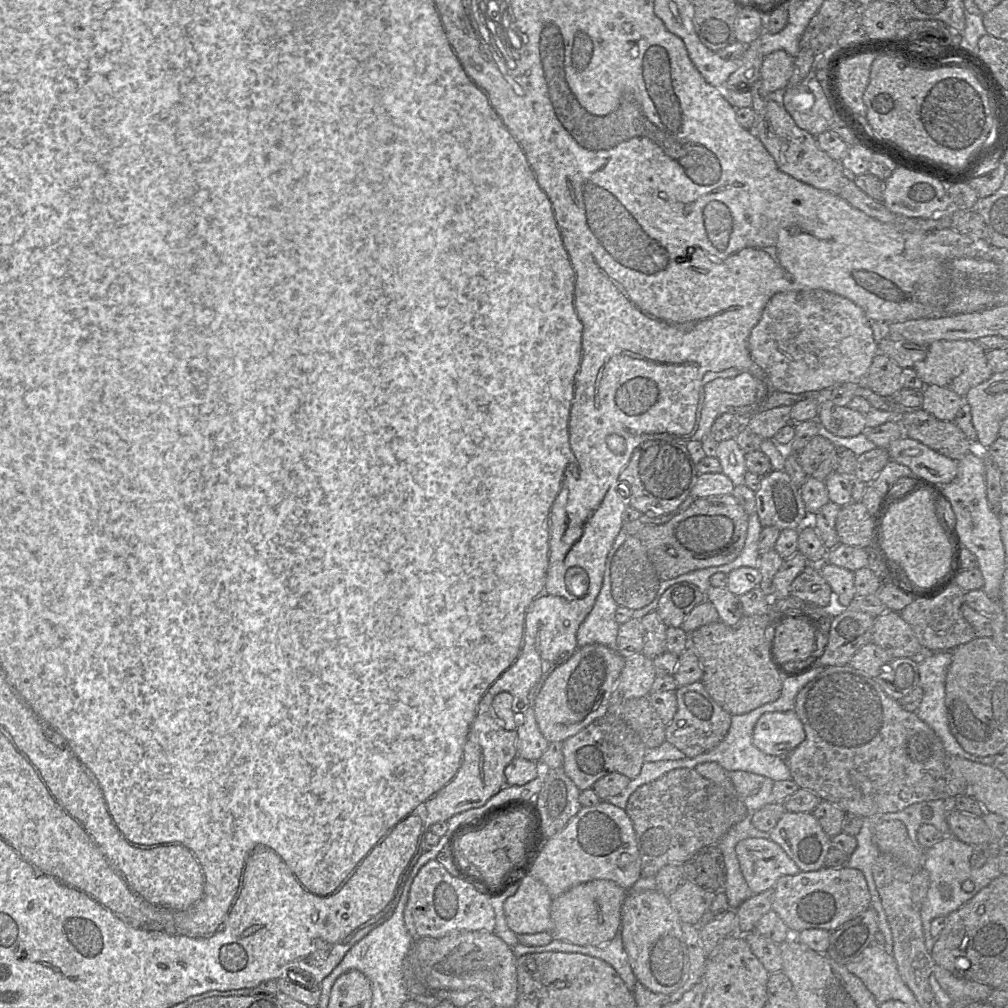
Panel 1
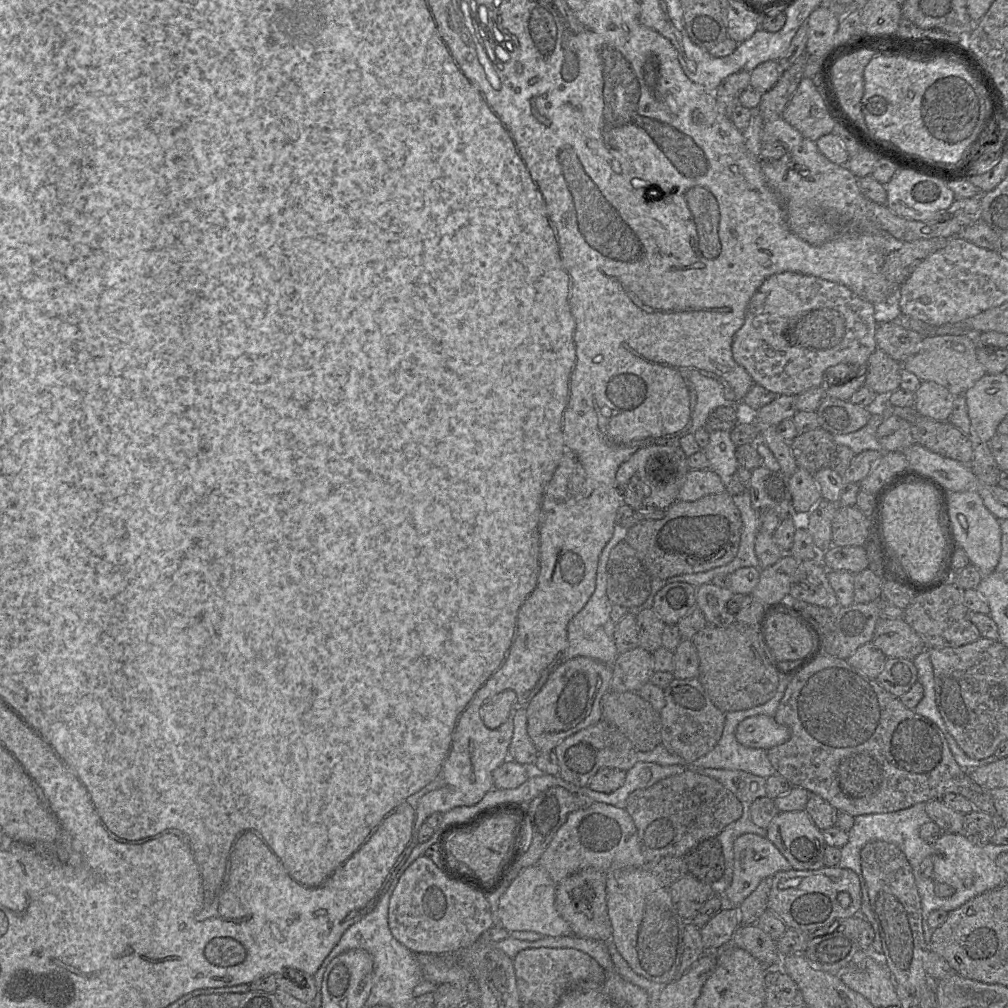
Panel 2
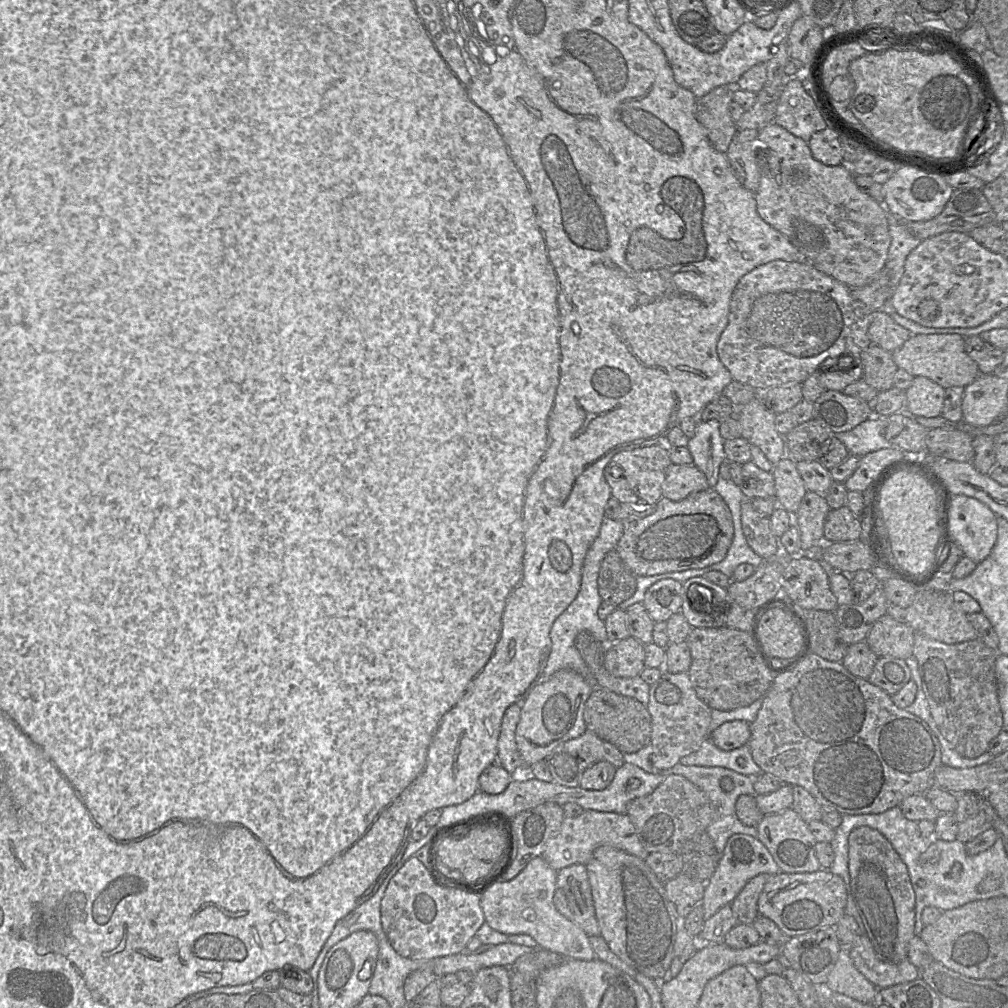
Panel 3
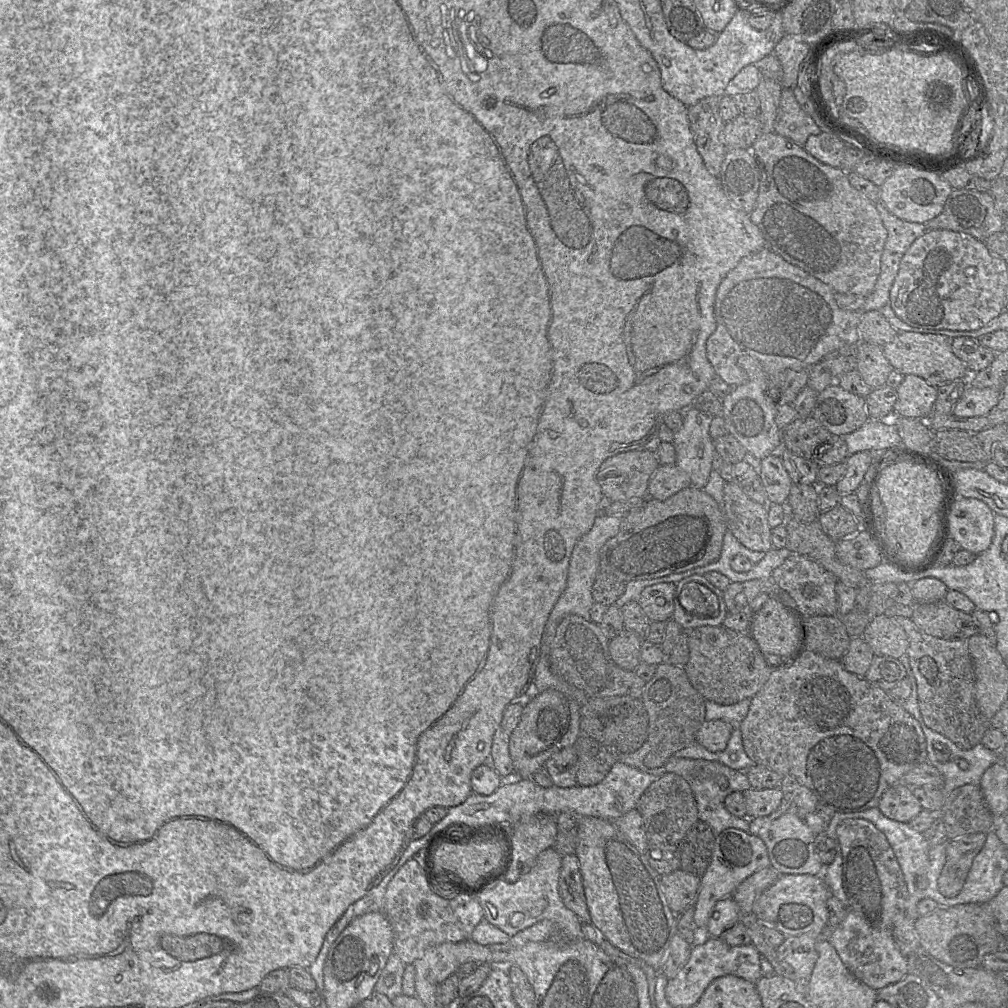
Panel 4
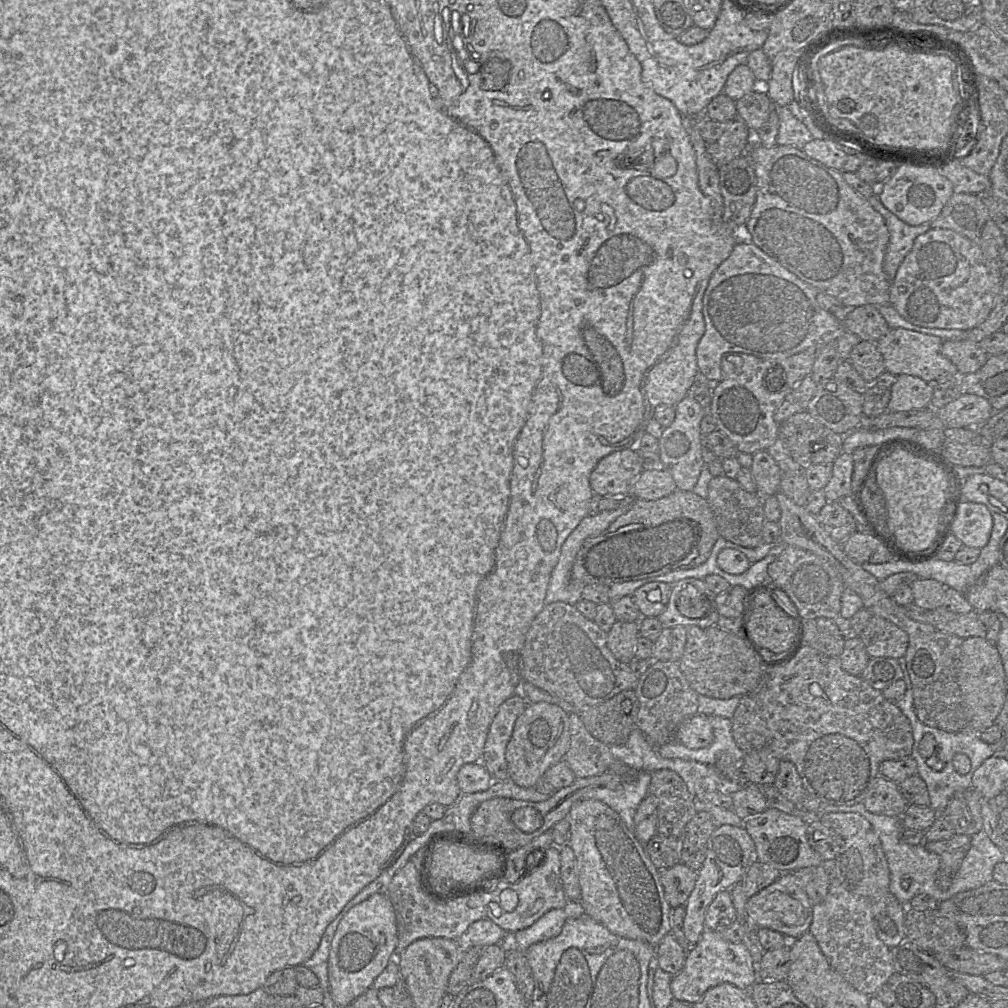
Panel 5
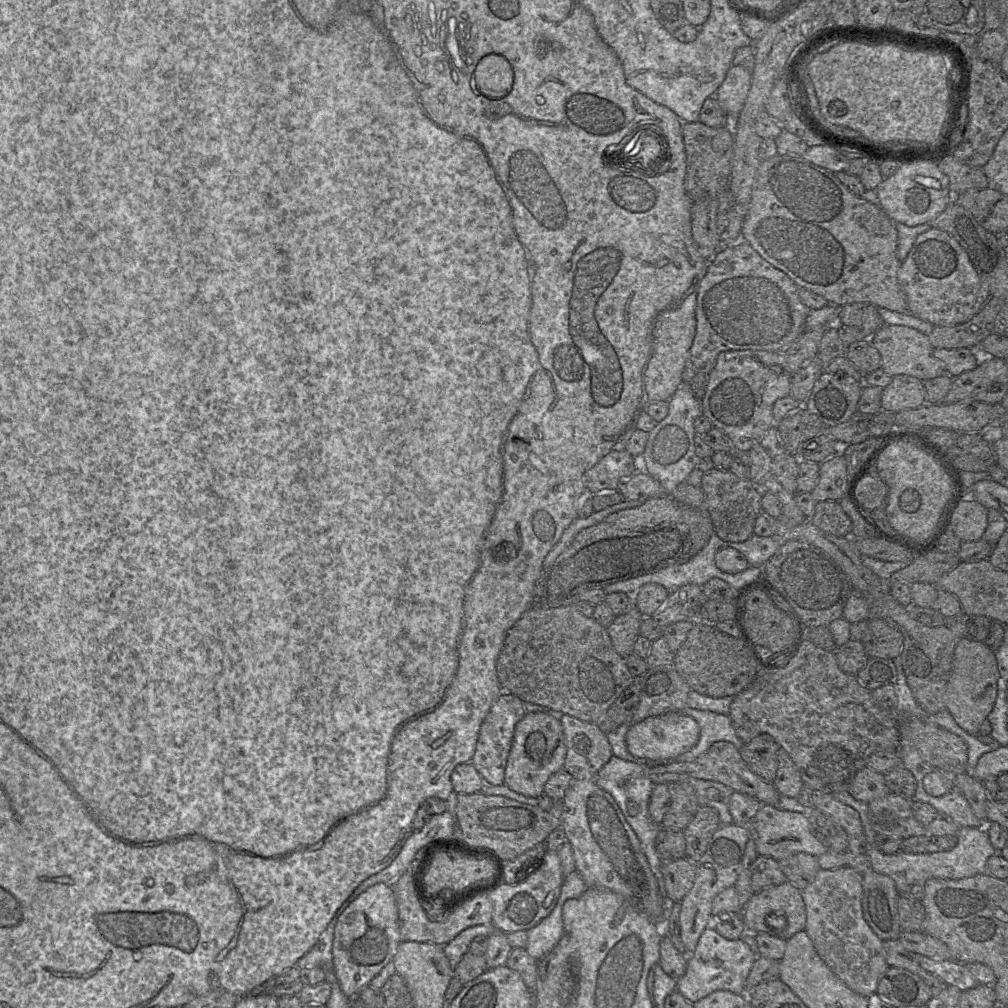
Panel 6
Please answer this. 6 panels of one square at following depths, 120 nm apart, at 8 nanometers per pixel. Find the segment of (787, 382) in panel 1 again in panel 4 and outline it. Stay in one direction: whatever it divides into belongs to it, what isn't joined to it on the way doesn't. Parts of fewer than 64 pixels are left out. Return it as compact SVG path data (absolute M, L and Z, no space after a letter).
M764 248L743 257L720 283L714 304L717 326L706 342L707 358L716 376L732 387L748 381L747 373L737 364L738 358L744 355L757 359L769 376L786 369L811 369L827 354L861 342L860 313L841 309L835 300L835 291L829 285Z

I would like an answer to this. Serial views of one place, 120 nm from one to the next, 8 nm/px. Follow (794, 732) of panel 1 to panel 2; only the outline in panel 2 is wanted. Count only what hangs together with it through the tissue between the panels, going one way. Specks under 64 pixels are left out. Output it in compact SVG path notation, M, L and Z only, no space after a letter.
M757 715L744 719L736 728L736 738L745 747L769 750L786 742L788 728L778 724L773 717Z

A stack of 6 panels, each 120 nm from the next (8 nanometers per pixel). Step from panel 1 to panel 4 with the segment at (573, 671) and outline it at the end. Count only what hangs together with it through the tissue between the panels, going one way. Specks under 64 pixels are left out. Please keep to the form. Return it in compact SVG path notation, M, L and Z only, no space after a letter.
M547 689L532 697L523 707L519 722L513 730L509 740L509 754L513 763L514 772L522 779L532 779L533 774L545 766L546 761L561 749L572 746L580 734L580 705L568 699L561 692L554 689Z

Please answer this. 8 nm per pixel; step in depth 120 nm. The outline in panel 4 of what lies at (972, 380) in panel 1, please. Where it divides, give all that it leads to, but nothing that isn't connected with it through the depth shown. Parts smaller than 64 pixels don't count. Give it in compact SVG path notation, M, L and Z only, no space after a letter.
M898 332L893 341L882 347L893 369L902 375L913 374L930 385L939 387L956 380L966 380L971 375L966 365L955 356L951 348L953 338L915 332Z

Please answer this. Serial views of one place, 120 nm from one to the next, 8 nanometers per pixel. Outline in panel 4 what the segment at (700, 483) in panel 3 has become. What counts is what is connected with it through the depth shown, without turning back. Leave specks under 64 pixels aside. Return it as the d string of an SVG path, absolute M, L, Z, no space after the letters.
M676 465L659 466L649 480L648 498L665 500L690 486L688 474Z

